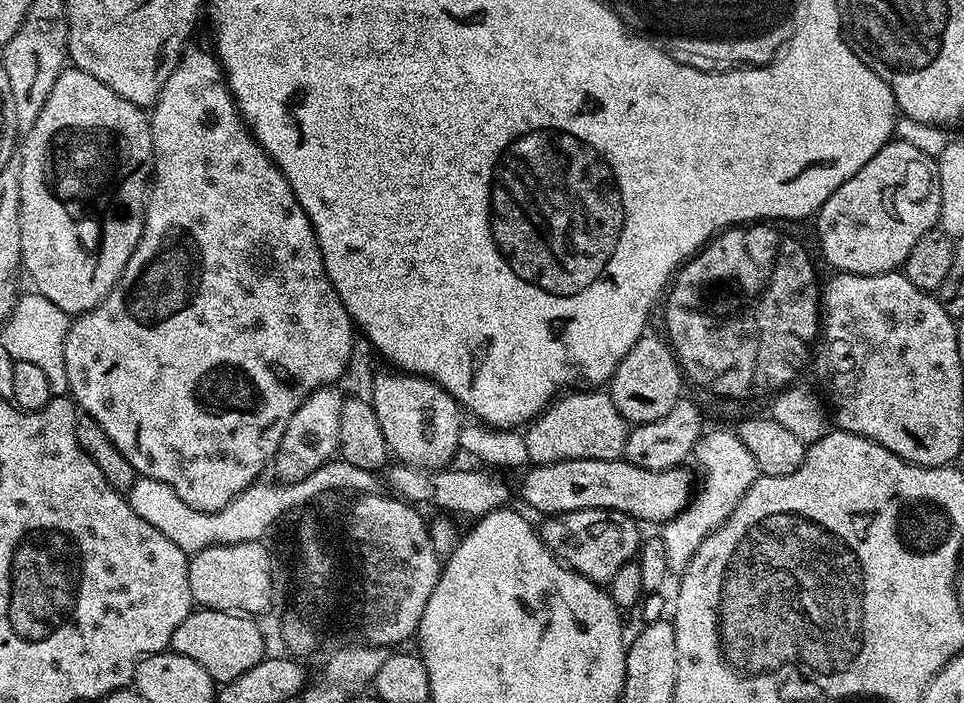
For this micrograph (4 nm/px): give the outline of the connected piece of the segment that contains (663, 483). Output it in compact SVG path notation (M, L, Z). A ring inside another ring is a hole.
M582 458L581 460L558 461L553 464L537 464L529 467L523 473L525 476L520 480L520 496L534 511L541 512L541 517L544 518L566 514L574 510L597 508L598 510L621 512L637 522L645 522L644 520L667 522L674 519L688 505L688 501L694 495L694 480L692 484L692 476L686 469L687 467L681 466L661 472L647 472L623 458L610 461Z

